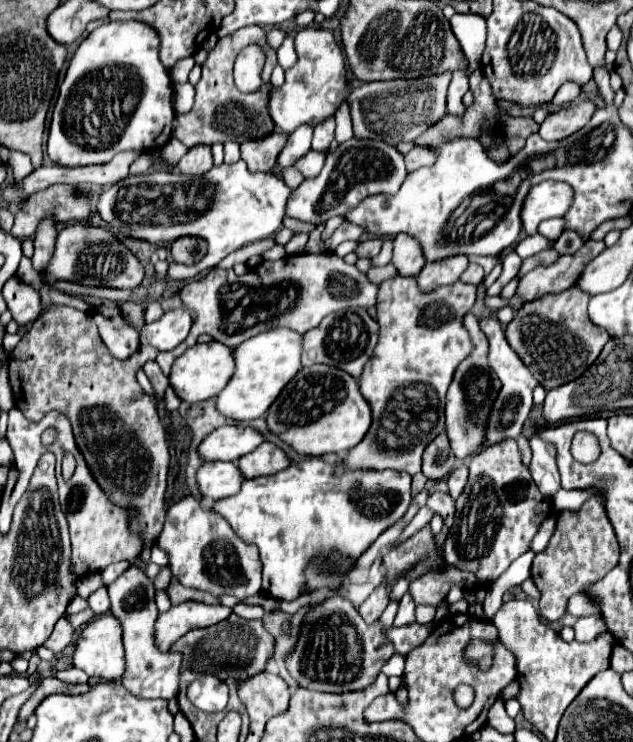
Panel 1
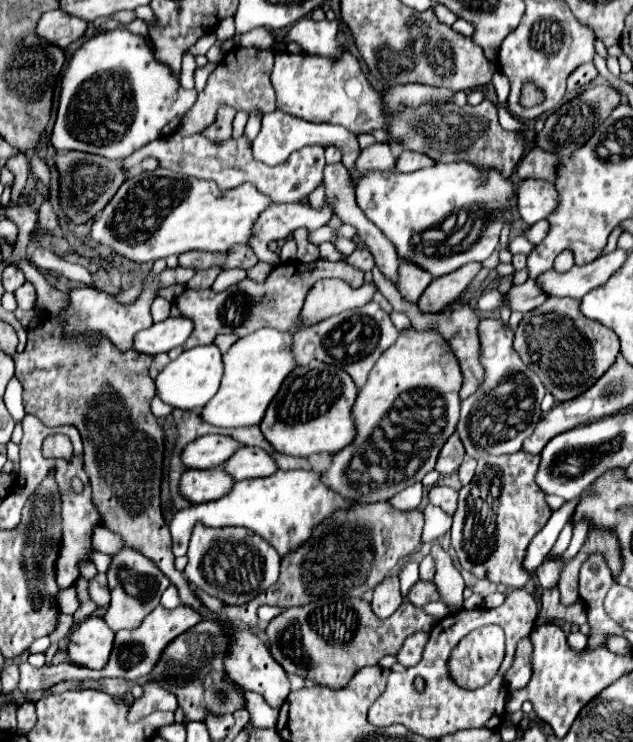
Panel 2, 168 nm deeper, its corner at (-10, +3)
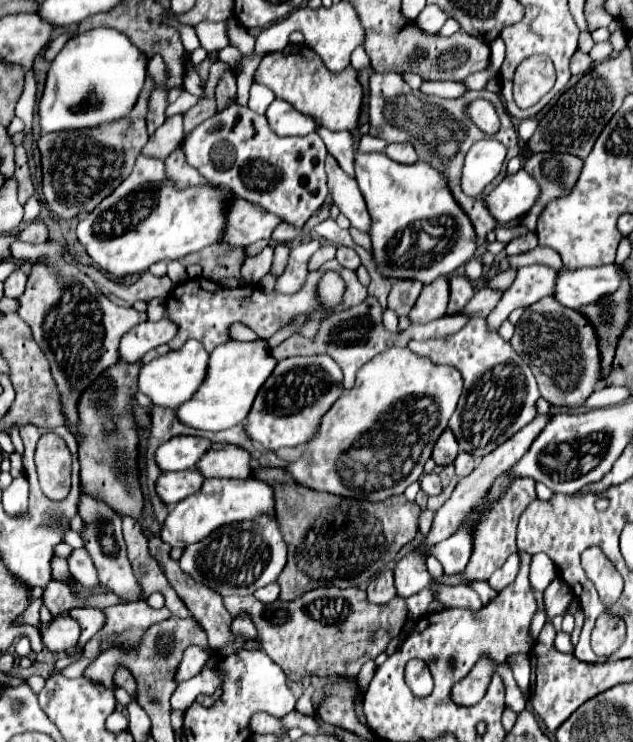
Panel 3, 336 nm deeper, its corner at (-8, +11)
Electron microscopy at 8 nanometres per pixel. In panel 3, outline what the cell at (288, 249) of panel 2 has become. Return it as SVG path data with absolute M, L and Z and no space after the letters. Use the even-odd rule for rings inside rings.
M276 244L276 252L274 252L274 264L272 264L272 272L274 274L282 274L286 264L288 264L288 256L290 256L290 248L288 244Z

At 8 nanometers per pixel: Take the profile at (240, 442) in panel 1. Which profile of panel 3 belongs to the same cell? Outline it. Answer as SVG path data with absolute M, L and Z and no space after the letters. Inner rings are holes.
M174 436L156 452L156 462L162 470L190 470L210 448L204 436Z

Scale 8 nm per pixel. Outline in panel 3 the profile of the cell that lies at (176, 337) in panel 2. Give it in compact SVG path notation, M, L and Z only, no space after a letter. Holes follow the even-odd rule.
M166 316L158 322L146 320L134 326L130 332L126 332L120 344L120 358L126 362L136 362L152 348L166 344L170 338L174 338L176 332L178 332L178 326Z

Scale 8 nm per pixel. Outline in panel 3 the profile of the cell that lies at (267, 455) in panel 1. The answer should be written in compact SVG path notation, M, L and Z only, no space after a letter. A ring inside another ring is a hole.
M212 444L196 468L206 478L246 478L252 474L252 456L238 444Z

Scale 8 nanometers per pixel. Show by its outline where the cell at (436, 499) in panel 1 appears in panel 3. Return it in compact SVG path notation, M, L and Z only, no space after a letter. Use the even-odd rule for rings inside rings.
M436 472L426 474L426 476L422 476L422 480L420 480L420 488L422 488L428 496L438 496L438 494L442 492L442 480L440 480L440 476L438 476Z

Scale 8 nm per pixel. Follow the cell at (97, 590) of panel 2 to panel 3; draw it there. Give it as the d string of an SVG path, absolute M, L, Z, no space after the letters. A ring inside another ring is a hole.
M84 548L72 552L72 556L68 558L68 566L70 566L72 576L74 576L84 588L94 590L94 588L100 584L100 580L98 580L98 570L94 568L94 562L90 560L90 554L88 554Z

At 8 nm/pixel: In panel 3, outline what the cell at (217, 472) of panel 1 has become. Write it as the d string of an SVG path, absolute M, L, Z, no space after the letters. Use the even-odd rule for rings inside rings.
M198 470L162 472L156 482L156 492L166 504L178 504L186 496L198 492L204 484L204 476Z

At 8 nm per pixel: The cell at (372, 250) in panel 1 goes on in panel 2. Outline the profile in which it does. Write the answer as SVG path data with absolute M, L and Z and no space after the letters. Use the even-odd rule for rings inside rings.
M356 248L350 256L342 258L342 262L352 264L354 268L360 268L362 272L366 272L366 270L372 270L372 268L374 268L374 260L372 260L372 254L368 252L368 248Z

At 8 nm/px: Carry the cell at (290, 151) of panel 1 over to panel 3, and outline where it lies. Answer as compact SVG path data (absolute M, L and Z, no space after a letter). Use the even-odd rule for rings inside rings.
M232 104L224 112L214 114L186 134L180 148L186 162L208 182L234 190L240 198L264 206L294 226L306 224L328 196L324 172L328 152L322 138L318 134L274 136L266 116L252 112L248 106Z

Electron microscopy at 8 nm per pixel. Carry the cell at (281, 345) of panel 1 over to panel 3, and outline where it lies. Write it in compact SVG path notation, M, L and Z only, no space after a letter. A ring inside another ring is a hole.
M262 338L252 342L224 342L210 354L208 376L202 388L198 388L198 392L178 408L178 418L198 430L226 430L242 424L248 418L258 390L272 374L276 362L278 360L274 360L270 354L268 342Z

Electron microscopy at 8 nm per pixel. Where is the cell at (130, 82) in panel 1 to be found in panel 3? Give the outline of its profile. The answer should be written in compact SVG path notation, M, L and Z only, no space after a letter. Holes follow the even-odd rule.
M94 28L76 34L66 42L48 70L46 88L38 104L42 132L96 128L126 118L142 92L146 64L146 54L114 28Z

